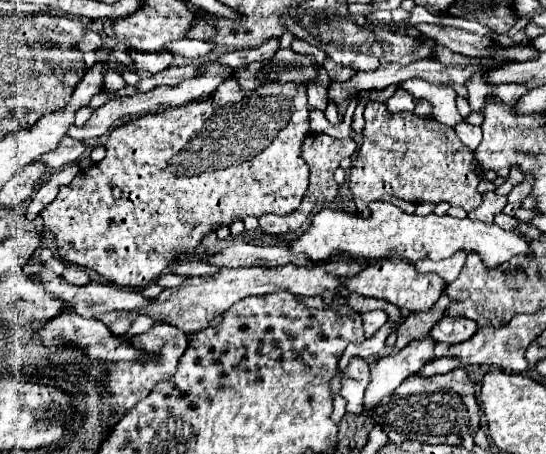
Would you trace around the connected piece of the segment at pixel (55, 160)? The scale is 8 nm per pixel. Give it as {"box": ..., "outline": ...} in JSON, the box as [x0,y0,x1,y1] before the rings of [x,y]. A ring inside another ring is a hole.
{"box":[38,136,86,170],"outline":[[[64,136],[64,138],[58,142],[58,146],[56,146],[54,150],[42,154],[42,156],[38,158],[38,162],[42,162],[44,166],[48,166],[48,168],[52,168],[52,170],[58,170],[58,168],[62,168],[64,164],[78,162],[80,156],[84,154],[84,150],[86,150],[86,148],[84,148],[84,142],[74,140],[74,138],[70,138],[70,136]]]}

